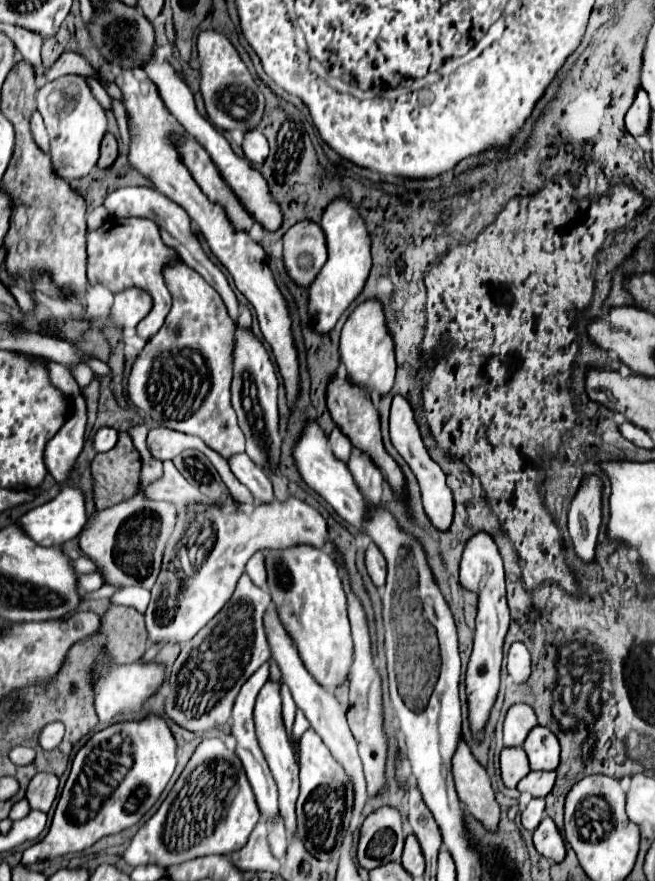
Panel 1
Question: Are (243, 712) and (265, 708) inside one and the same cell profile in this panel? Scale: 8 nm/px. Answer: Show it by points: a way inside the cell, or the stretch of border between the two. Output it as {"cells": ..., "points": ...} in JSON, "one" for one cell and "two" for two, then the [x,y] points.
{"cells":"two","points":[[270,681],[266,682],[266,685],[260,690],[256,698],[254,720],[260,748],[264,753],[267,765],[270,767],[275,785],[278,787]]}

